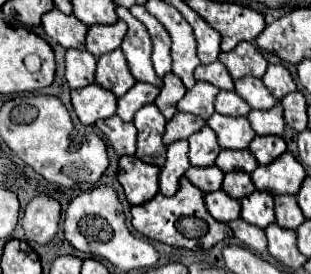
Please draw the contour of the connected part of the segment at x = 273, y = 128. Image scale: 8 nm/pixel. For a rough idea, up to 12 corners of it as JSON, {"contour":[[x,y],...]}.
{"contour":[[283,107],[247,115],[257,135],[283,135]]}

